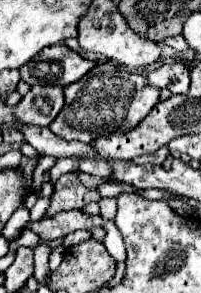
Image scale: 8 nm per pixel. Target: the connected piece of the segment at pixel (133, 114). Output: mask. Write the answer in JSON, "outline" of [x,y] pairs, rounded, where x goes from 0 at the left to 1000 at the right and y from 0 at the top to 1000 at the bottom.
{"outline":[[[517,208],[468,222],[378,283],[318,297],[318,372],[259,413],[249,440],[259,454],[338,481],[378,474],[408,488],[458,488],[517,454],[617,454],[637,440],[667,440],[667,427],[697,427],[697,413],[786,352],[786,331],[796,304],[746,297],[726,283],[726,263],[706,263],[697,249],[647,249],[557,208]]]}

